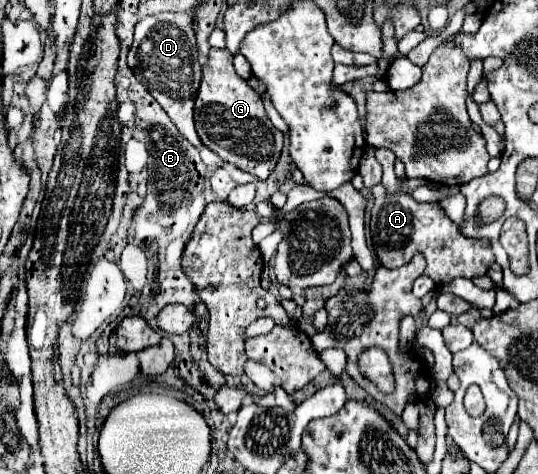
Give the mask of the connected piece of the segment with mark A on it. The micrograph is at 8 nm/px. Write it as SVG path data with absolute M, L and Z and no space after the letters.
M375 185L373 195L375 205L371 209L371 235L373 249L383 267L401 267L413 257L413 253L421 253L427 261L425 275L431 277L436 285L447 285L457 277L473 279L485 275L495 263L489 241L461 235L439 203L419 203L411 195L387 195L383 185Z

